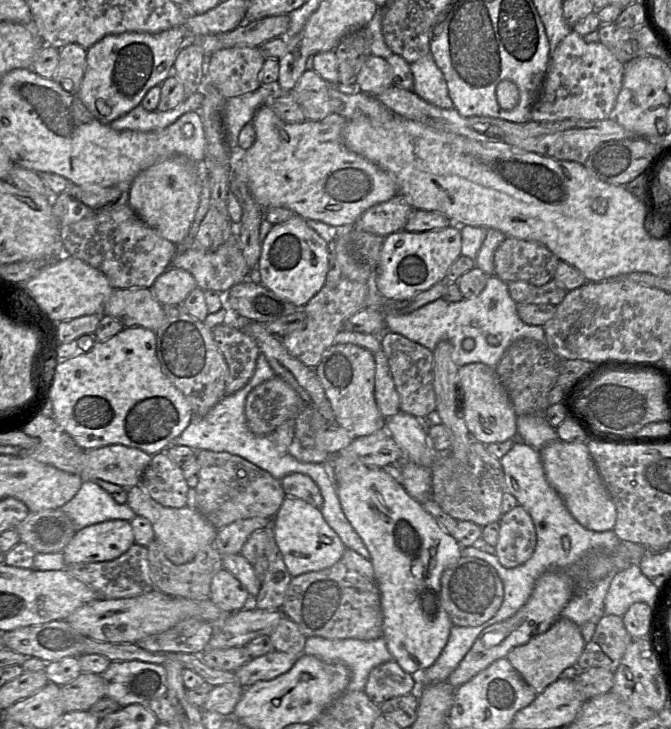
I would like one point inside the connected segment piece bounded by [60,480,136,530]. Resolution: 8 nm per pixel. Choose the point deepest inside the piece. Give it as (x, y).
(91, 505)

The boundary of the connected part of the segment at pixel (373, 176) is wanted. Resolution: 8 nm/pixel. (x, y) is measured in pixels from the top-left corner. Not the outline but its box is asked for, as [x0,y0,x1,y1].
[234,105,398,226]

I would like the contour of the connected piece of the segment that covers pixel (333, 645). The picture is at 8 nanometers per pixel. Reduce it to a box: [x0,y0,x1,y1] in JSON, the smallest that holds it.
[302,636,393,691]

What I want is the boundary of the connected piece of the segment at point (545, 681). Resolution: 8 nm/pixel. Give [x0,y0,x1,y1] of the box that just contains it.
[506,616,584,694]

